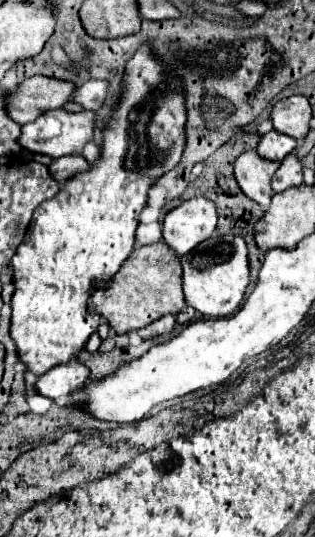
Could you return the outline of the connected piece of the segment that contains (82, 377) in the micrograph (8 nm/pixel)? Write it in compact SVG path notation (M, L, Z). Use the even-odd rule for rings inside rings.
M76 359L56 365L54 369L50 369L50 373L44 373L42 377L36 379L34 389L38 389L40 395L54 399L54 401L62 401L66 399L76 387L82 387L82 383L86 383L90 377L90 371Z

